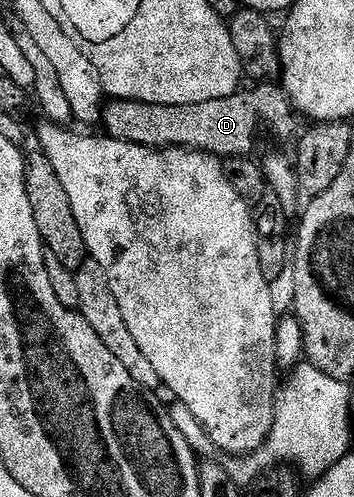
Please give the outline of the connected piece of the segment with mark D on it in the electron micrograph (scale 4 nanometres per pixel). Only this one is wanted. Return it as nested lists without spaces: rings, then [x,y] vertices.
[[[259,84],[255,90],[240,89],[233,96],[225,96],[221,100],[205,100],[205,104],[192,106],[166,106],[165,104],[149,104],[148,102],[130,102],[124,98],[111,100],[104,105],[101,126],[104,126],[106,137],[116,138],[129,144],[141,144],[145,148],[154,150],[202,150],[205,154],[212,154],[215,158],[226,160],[241,158],[252,153],[255,141],[259,138],[259,129],[268,126],[279,138],[296,137],[295,118],[297,111],[291,105],[282,85]]]

